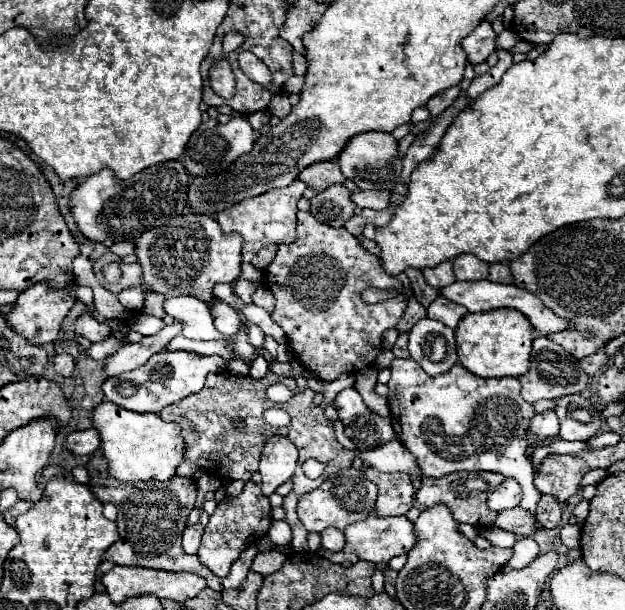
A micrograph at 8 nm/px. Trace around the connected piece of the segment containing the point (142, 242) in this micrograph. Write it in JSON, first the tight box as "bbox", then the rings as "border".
{"bbox":[117,214,241,312],"border":[[[183,214],[175,220],[169,220],[165,226],[157,230],[143,232],[135,240],[137,262],[141,264],[141,286],[125,288],[117,294],[117,300],[133,312],[143,310],[145,292],[153,290],[167,298],[171,296],[195,296],[203,302],[213,300],[213,286],[223,282],[231,284],[241,274],[241,244],[239,236],[227,236],[221,232],[217,220],[213,216],[199,214]]]}

